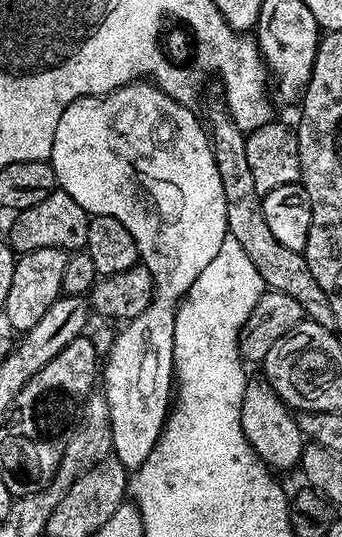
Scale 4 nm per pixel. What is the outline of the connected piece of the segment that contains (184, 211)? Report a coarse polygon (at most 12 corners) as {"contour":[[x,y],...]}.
{"contour":[[147,79],[62,111],[50,164],[153,299],[102,361],[112,453],[154,451],[174,323],[229,237],[209,130]]}

